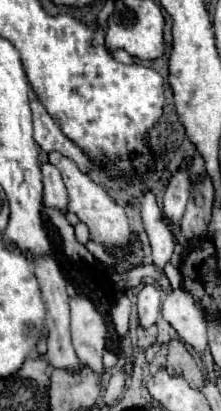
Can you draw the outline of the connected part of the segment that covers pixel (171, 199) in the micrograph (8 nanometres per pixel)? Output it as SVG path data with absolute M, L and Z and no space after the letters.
M183 164L181 170L169 180L163 196L163 214L169 226L177 226L181 222L181 216L189 200L189 192L191 192L191 184L187 176L187 164Z

